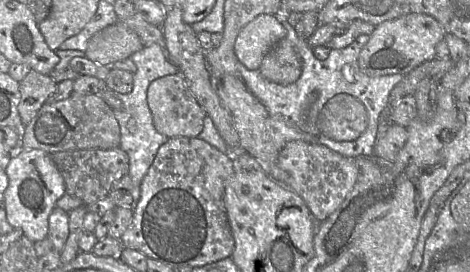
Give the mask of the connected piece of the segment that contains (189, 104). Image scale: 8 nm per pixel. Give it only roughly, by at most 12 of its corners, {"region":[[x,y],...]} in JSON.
{"region":[[180,71],[152,81],[147,103],[168,138],[197,137],[207,113]]}

